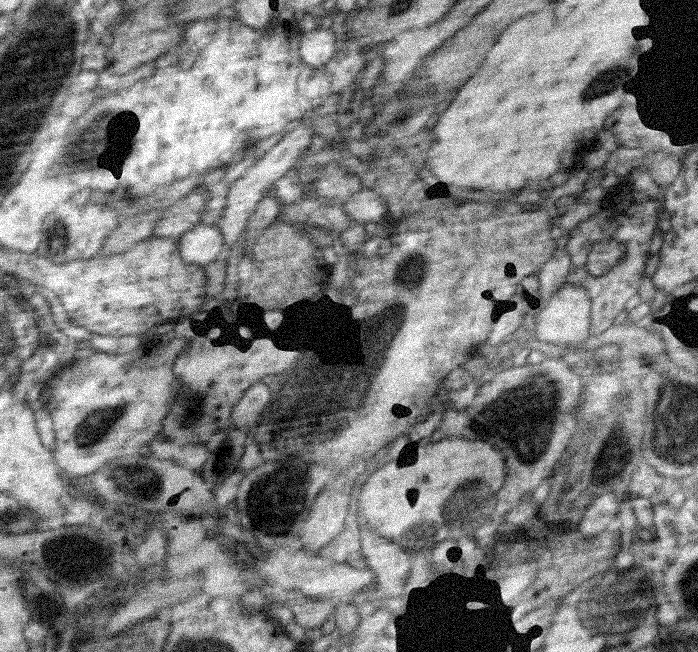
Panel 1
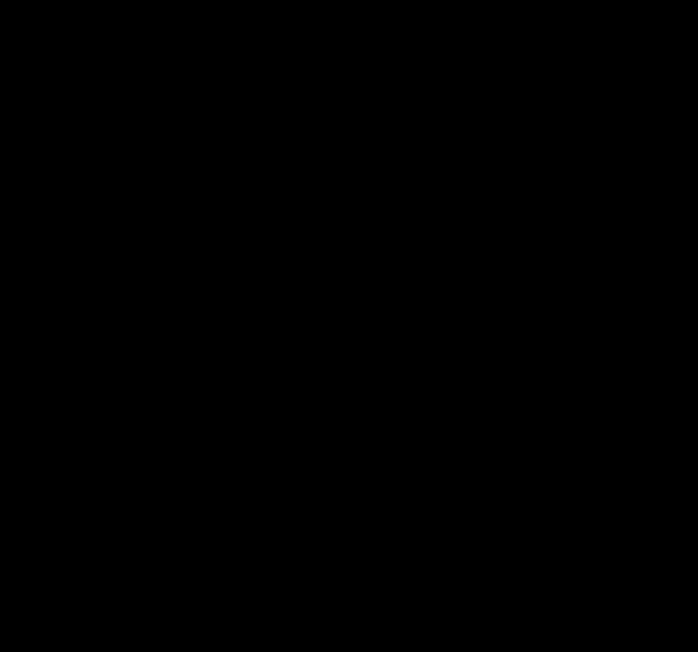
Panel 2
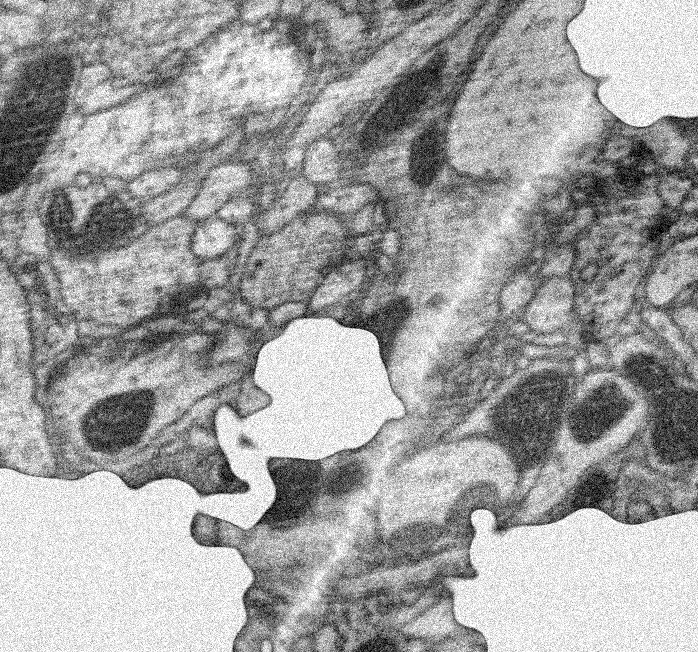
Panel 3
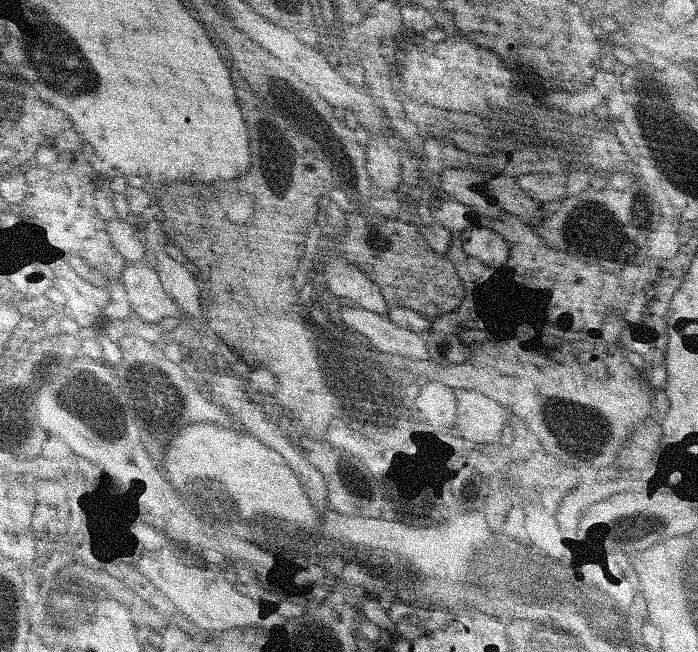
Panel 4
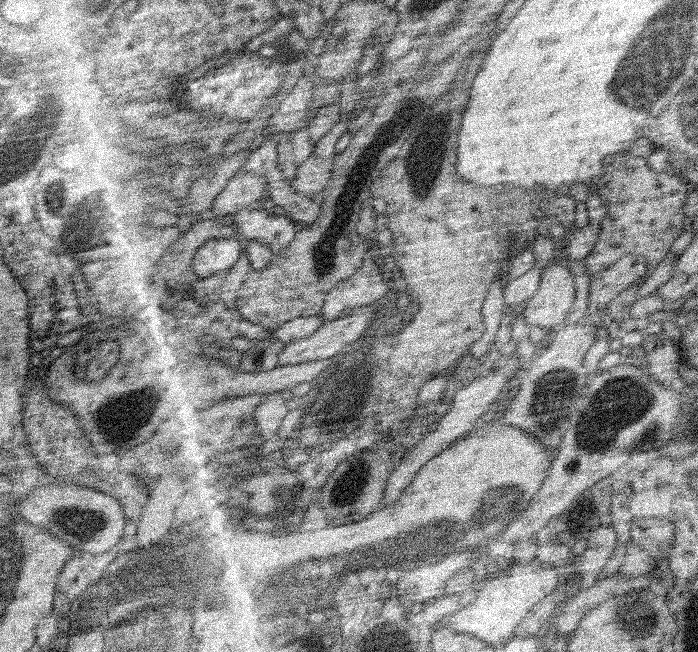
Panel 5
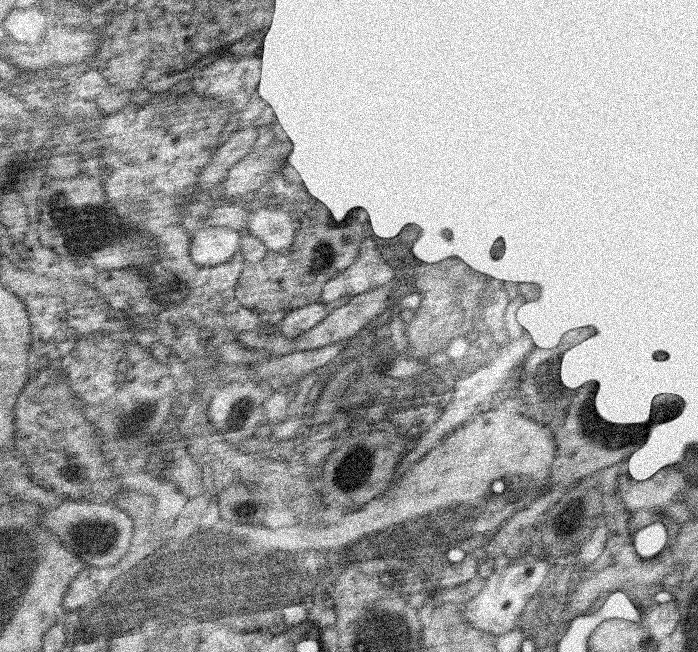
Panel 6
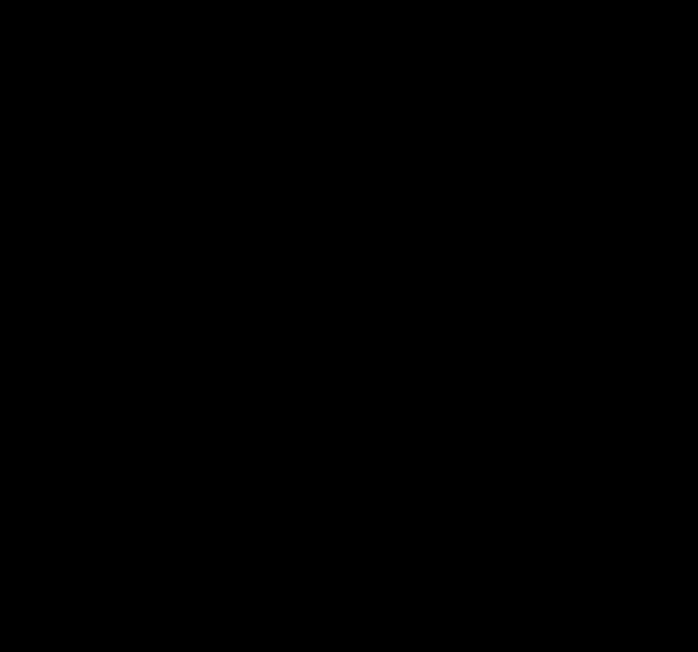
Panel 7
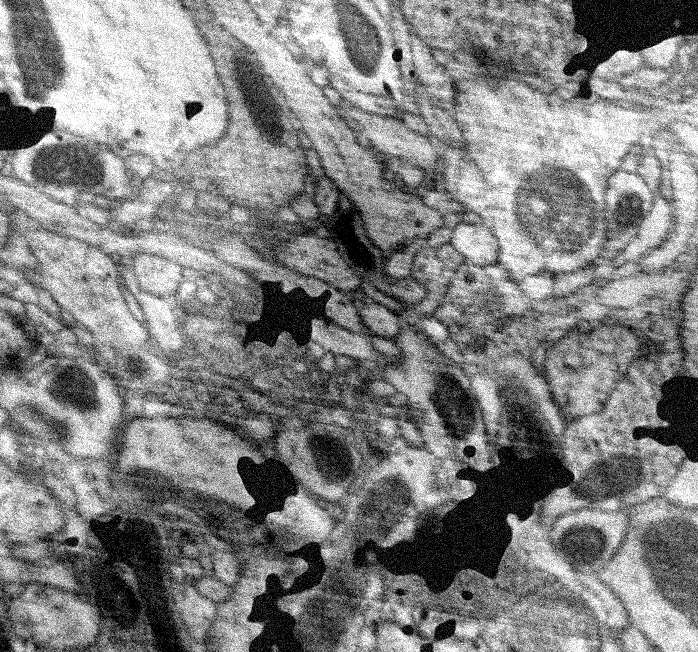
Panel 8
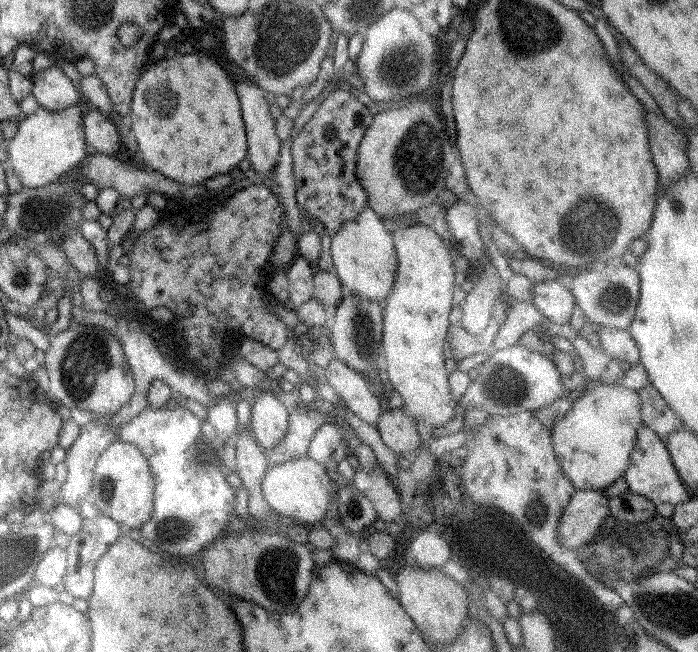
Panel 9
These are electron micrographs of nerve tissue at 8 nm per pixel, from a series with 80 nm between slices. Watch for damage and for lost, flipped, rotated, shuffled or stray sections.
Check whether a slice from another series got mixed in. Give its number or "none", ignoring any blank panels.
9

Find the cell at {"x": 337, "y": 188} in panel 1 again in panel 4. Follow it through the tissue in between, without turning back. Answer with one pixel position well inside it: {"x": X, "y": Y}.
{"x": 383, "y": 165}

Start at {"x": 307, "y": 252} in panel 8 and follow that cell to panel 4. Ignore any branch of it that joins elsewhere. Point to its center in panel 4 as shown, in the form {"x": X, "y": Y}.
{"x": 342, "y": 279}

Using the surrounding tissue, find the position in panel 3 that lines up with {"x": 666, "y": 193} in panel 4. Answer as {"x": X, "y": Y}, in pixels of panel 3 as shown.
{"x": 35, "y": 186}

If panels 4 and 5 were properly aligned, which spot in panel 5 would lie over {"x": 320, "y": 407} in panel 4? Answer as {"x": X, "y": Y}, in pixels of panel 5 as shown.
{"x": 380, "y": 417}

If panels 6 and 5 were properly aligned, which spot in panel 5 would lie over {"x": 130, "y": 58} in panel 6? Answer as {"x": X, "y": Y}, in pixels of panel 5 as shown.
{"x": 132, "y": 68}

